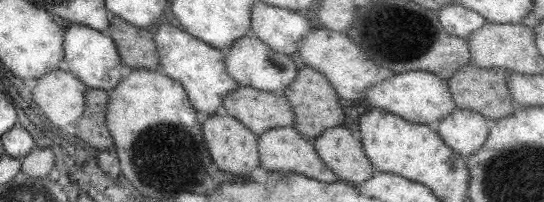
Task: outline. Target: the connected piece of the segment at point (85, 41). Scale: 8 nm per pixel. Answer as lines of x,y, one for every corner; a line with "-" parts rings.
71,24
63,33
63,68
93,89
110,92
120,82
125,70
116,45
106,33
95,31
84,25

